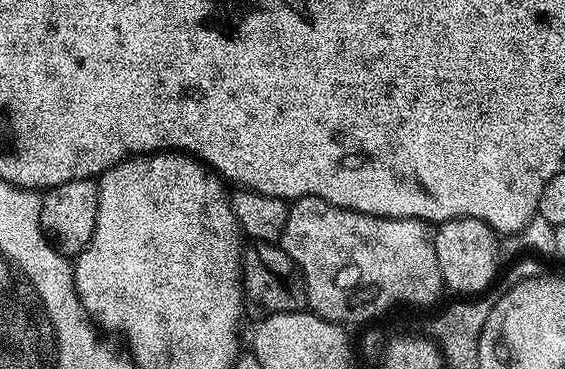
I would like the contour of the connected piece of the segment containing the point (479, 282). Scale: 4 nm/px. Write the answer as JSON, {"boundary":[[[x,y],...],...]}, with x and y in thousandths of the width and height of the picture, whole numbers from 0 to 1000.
{"boundary":[[[809,588],[781,602],[766,623],[768,678],[772,680],[772,713],[779,724],[784,775],[796,783],[804,799],[851,799],[869,780],[874,762],[874,737],[881,729],[881,653],[883,634],[860,604],[834,588]]]}

